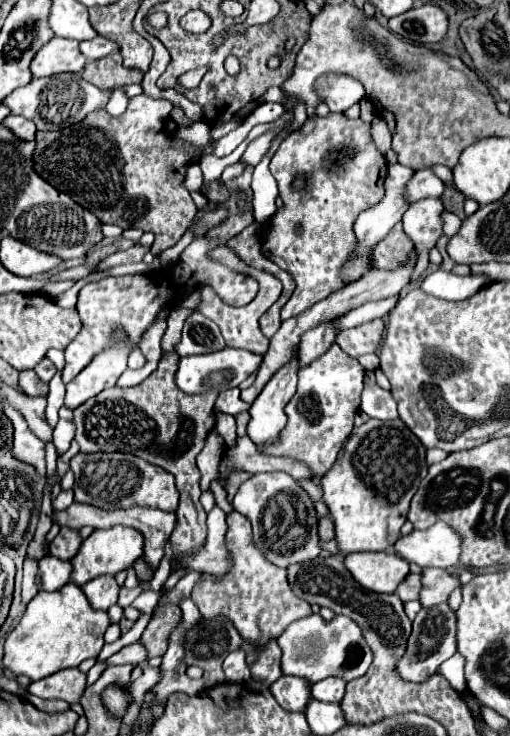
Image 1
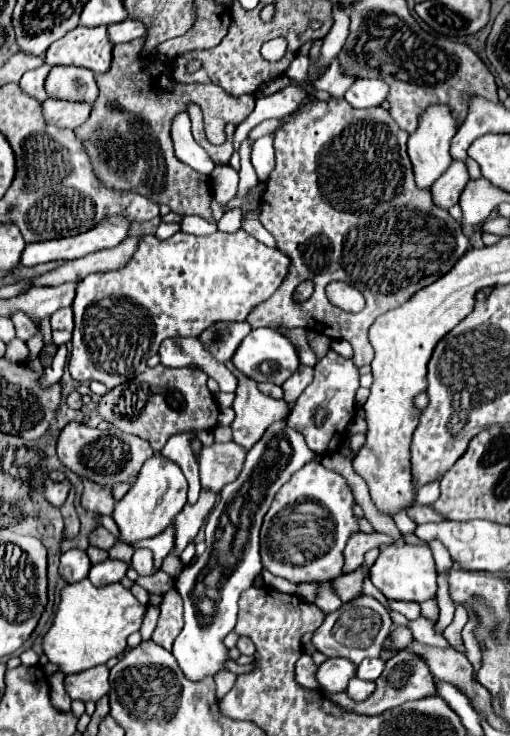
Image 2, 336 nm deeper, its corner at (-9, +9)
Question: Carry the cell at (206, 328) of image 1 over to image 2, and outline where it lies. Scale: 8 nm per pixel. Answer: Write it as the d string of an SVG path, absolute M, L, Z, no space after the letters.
M216 322L208 326L208 330L204 330L204 334L200 334L198 338L200 342L204 342L204 346L208 346L208 350L212 350L212 356L220 364L224 364L228 358L232 358L250 330L252 328L248 322Z

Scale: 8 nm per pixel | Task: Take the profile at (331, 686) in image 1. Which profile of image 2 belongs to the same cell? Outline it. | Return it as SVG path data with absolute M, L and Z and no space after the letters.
M376 658L376 660L362 660L358 664L358 670L356 670L356 678L362 678L362 680L376 680L380 674L382 674L382 668L384 668L384 660Z

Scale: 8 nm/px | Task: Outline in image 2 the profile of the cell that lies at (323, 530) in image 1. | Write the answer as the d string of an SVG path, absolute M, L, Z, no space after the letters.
M354 532L346 544L346 550L344 550L344 558L346 558L346 564L344 564L344 572L350 572L350 570L356 570L364 564L364 554L370 550L370 548L376 548L380 544L392 544L394 540L386 534L380 534L380 532Z

